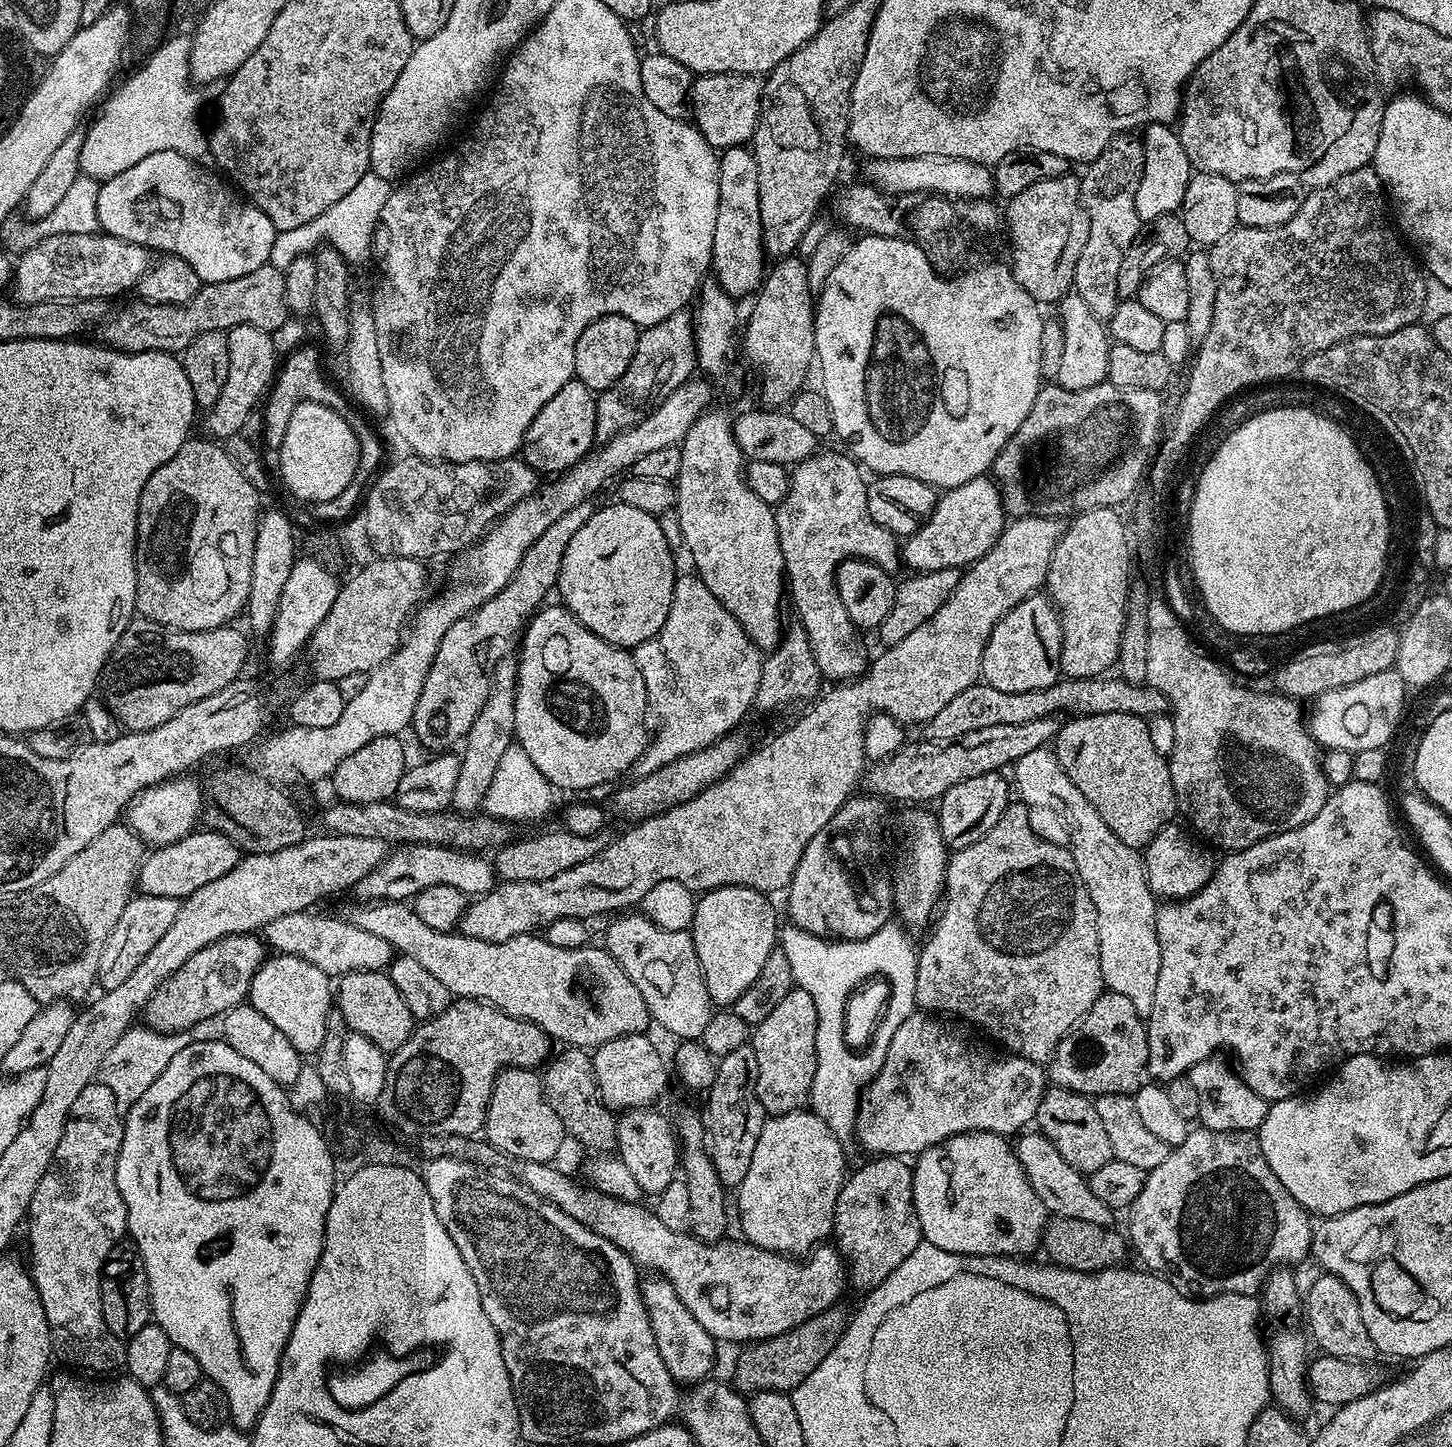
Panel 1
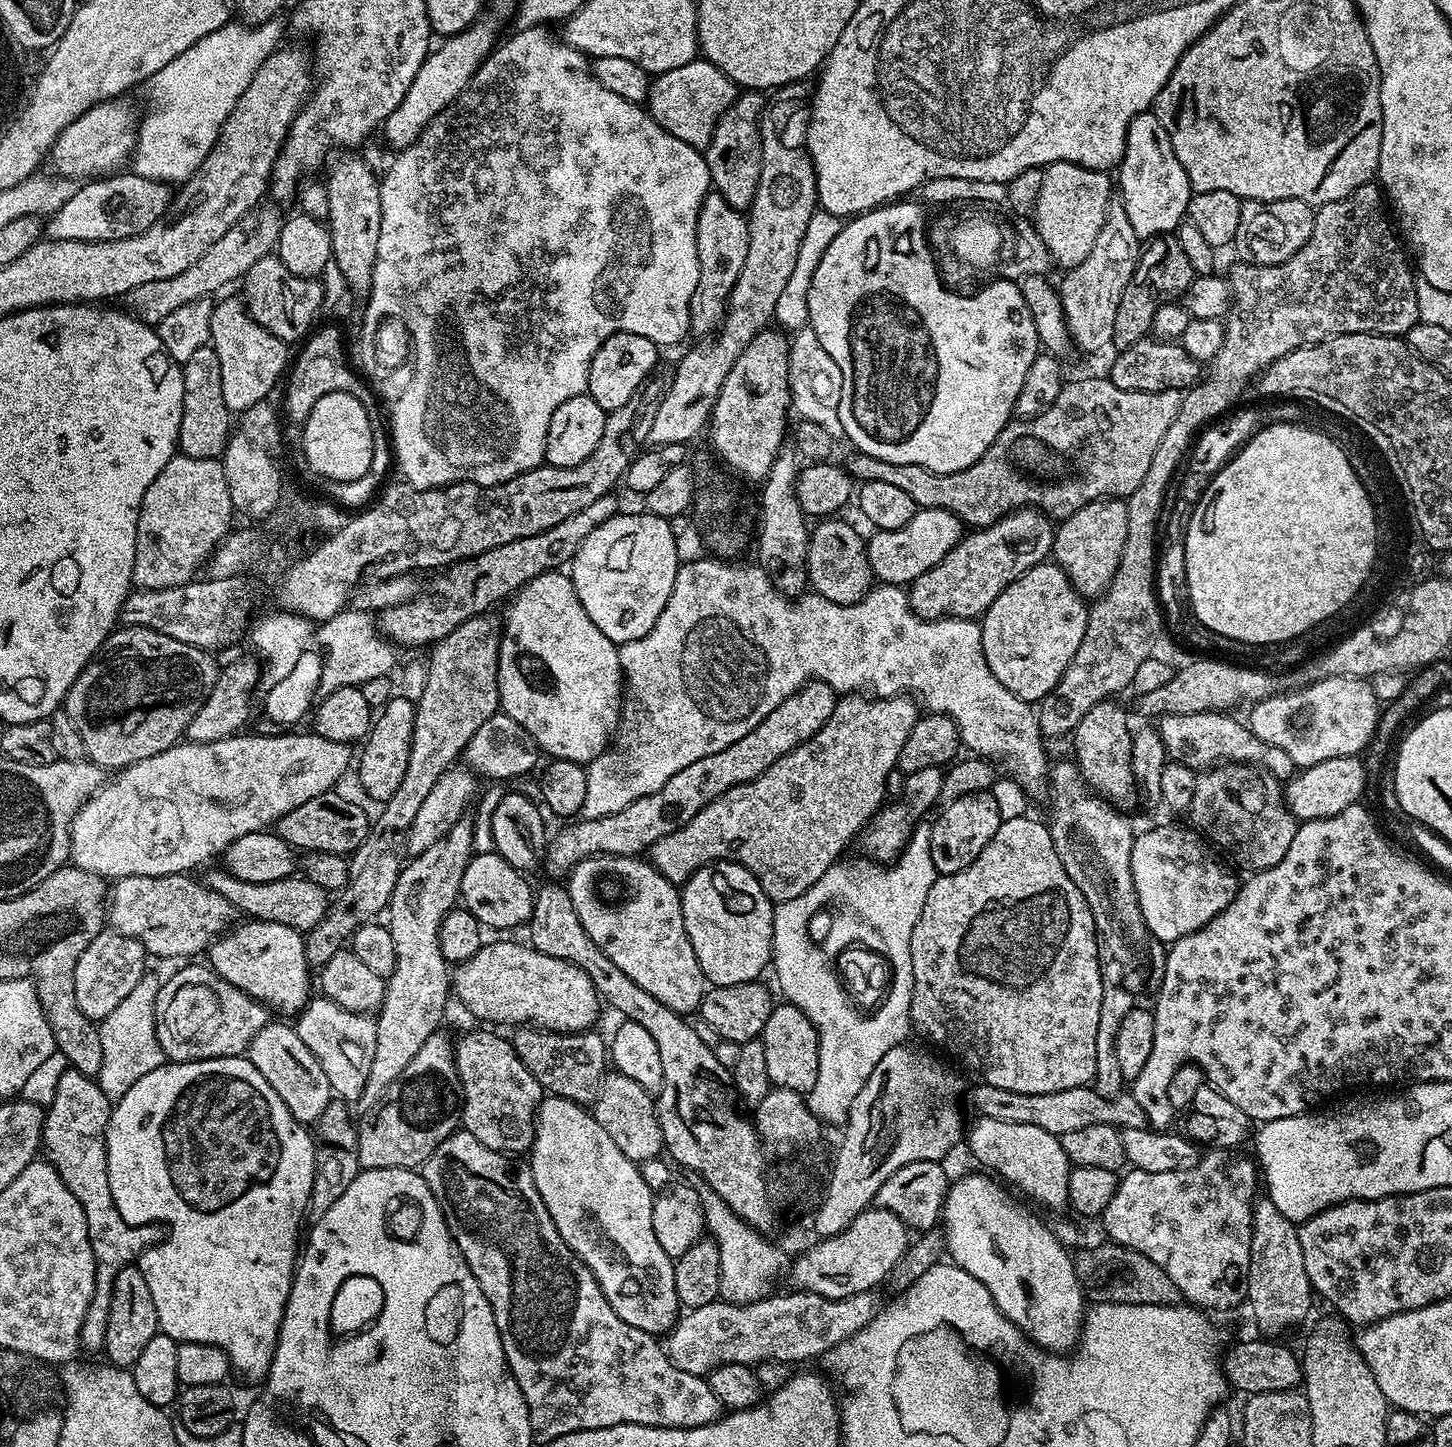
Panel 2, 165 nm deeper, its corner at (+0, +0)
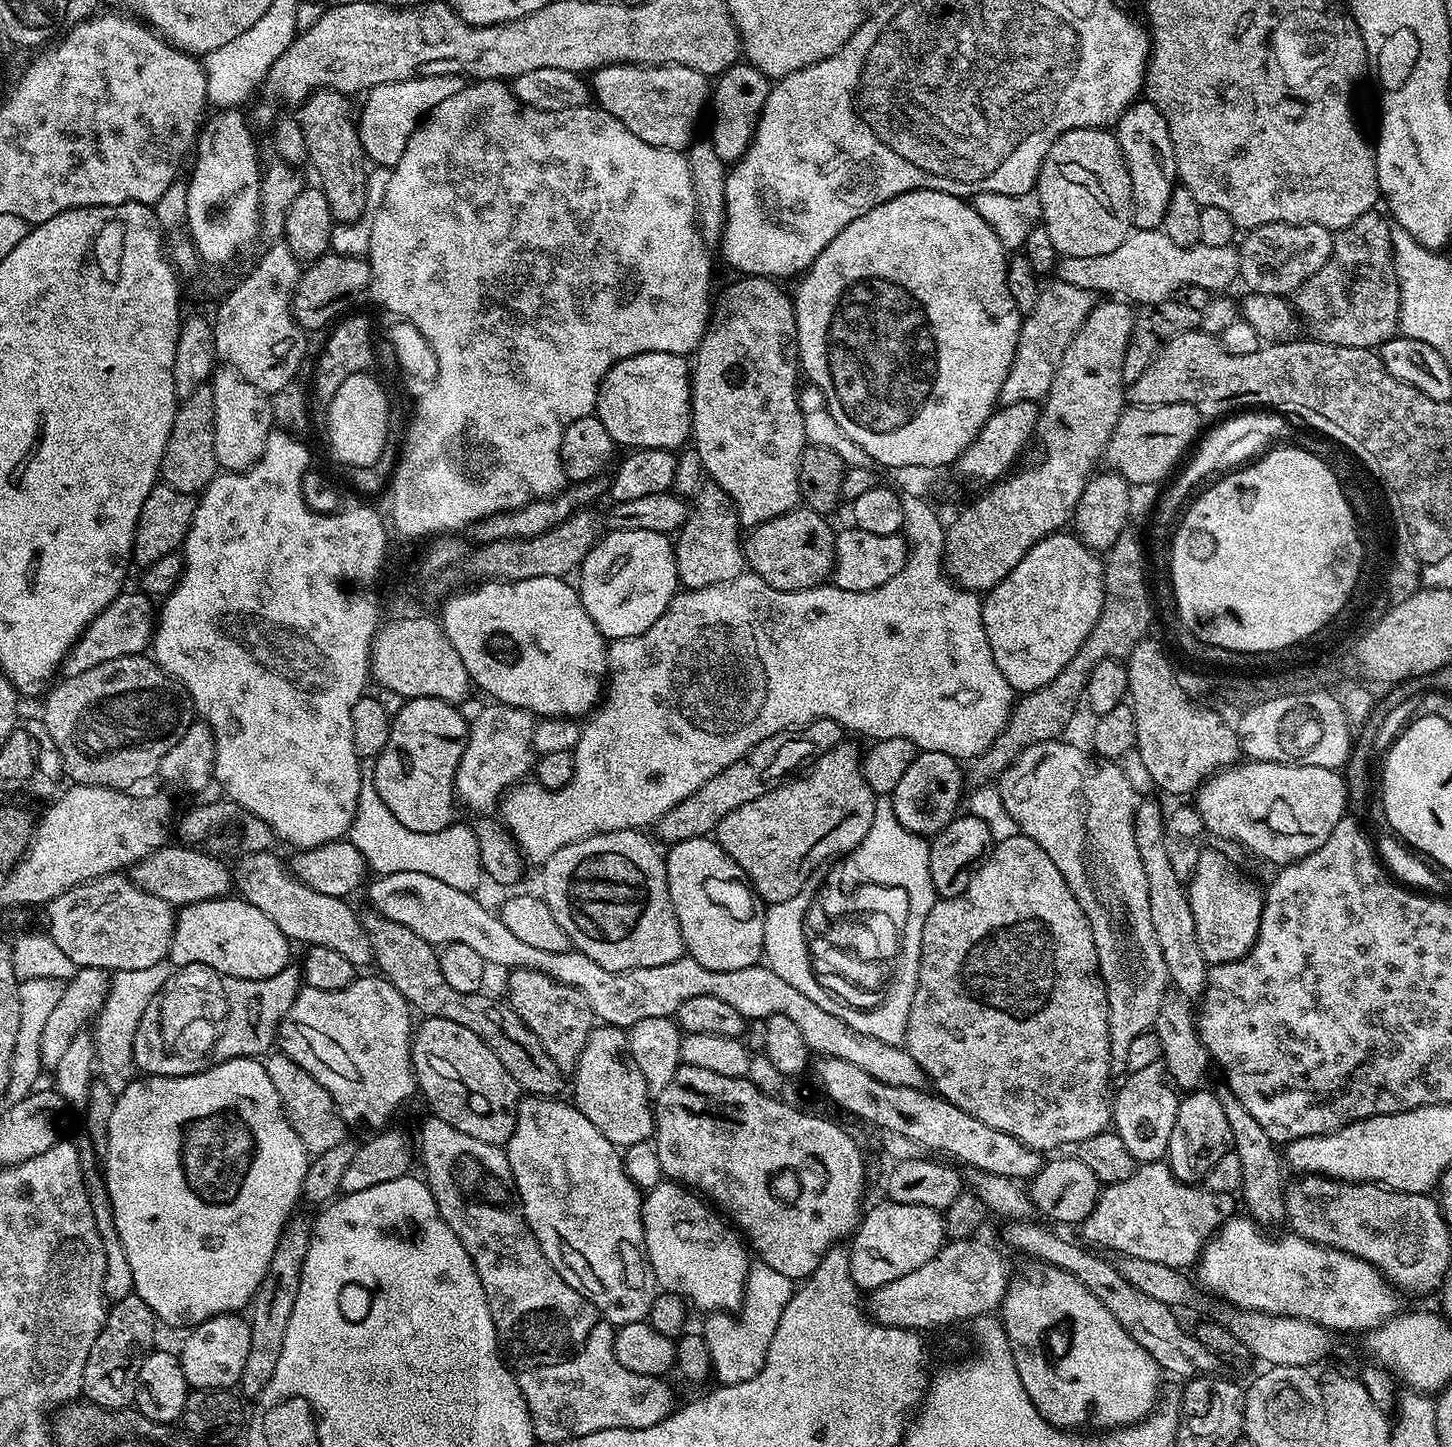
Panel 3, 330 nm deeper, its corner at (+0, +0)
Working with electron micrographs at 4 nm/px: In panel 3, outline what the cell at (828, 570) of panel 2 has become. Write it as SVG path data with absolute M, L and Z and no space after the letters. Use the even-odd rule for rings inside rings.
M797 506L791 508L786 514L762 522L747 533L742 544L747 567L774 590L793 592L819 588L820 585L829 583L832 569L836 566L836 532L828 525L828 520L829 517L823 512L816 512L807 506Z

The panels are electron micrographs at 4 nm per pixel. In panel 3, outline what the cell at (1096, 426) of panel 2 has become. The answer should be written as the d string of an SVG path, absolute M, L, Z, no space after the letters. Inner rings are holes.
M1167 404L1153 408L1125 407L1123 414L1118 418L1118 426L1114 426L1112 437L1108 439L1107 467L1126 478L1132 486L1156 484L1164 479L1167 481L1168 471L1176 463L1175 468L1181 463L1180 455L1189 447L1188 452L1201 435L1200 423L1202 417L1199 410L1189 404Z

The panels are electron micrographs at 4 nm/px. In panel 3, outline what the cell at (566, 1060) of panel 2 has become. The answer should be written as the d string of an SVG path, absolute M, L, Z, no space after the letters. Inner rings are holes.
M514 968L507 976L508 1000L517 1018L532 1031L538 1047L546 1050L562 1071L571 1073L597 1023L590 1002L586 1002L582 990L574 990L574 986L566 986L533 968Z

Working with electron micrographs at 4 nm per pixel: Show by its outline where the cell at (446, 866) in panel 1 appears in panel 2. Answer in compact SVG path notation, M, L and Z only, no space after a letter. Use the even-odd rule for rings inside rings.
M497 851L476 852L466 866L460 883L460 900L463 907L485 929L516 928L527 925L533 908L534 888L528 885L529 878L523 871L516 869Z

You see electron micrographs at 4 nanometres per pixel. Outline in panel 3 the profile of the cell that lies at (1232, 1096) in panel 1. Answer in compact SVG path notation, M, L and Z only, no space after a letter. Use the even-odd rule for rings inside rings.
M1193 1090L1183 1097L1181 1104L1175 1105L1174 1130L1168 1139L1167 1163L1172 1169L1172 1175L1186 1184L1203 1181L1214 1162L1218 1162L1218 1158L1222 1158L1222 1154L1226 1154L1233 1147L1222 1102L1218 1102L1215 1091L1204 1091Z

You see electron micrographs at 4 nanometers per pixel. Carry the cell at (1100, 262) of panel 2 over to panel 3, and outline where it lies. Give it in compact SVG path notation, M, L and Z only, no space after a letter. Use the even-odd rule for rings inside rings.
M1053 279L1051 283L1041 287L1038 302L1034 302L1034 310L1027 312L1021 319L1014 362L1010 366L1010 374L1006 374L1006 382L1002 382L1001 405L1043 401L1054 382L1062 354L1066 354L1066 346L1070 346L1074 334L1078 334L1090 314L1094 303L1093 293L1058 279Z

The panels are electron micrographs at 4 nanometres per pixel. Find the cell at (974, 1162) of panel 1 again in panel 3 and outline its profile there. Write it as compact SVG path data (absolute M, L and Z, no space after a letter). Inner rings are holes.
M1024 1262L1009 1279L1004 1301L998 1309L998 1319L1004 1326L1014 1366L1018 1366L1018 1378L1022 1378L1030 1402L1038 1414L1056 1428L1084 1430L1087 1424L1092 1430L1127 1428L1156 1411L1161 1399L1162 1370L1154 1358L1150 1358L1150 1354L1146 1354L1146 1350L1118 1326L1118 1318L1114 1318L1114 1314L1110 1314L1110 1310L1106 1310L1106 1306L1102 1306L1102 1302L1074 1278L1074 1274L1049 1264Z

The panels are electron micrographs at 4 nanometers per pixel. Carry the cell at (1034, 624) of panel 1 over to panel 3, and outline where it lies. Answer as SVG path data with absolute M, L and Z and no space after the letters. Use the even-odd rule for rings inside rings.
M1061 530L1055 532L1053 536L1042 538L1042 542L1035 544L1022 558L1022 562L1018 562L1018 566L1014 566L1014 570L1010 570L1010 574L1006 574L1006 578L1002 578L1002 582L995 584L986 593L980 605L982 626L986 630L986 642L990 642L990 654L994 654L994 662L998 662L998 670L1002 670L1002 678L1006 678L1006 682L1012 688L1013 693L1027 694L1029 692L1037 692L1039 688L1046 687L1051 680L1058 678L1058 674L1070 662L1070 658L1074 658L1074 654L1078 654L1078 650L1082 646L1082 642L1086 642L1090 630L1094 630L1094 626L1098 622L1098 614L1102 614L1103 605L1104 561L1093 549L1082 543L1079 536L1071 531Z

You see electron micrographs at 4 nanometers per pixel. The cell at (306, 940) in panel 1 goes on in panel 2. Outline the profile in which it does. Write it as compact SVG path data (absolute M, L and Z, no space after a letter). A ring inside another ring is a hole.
M188 874L179 876L121 876L111 885L110 891L106 897L106 924L111 931L120 932L123 936L134 938L143 946L145 953L149 957L152 956L192 956L195 952L203 953L208 945L216 939L217 936L227 932L233 927L232 919L238 916L236 907L230 902L226 902L226 898L222 898L222 894L214 894L214 890L210 890L199 880L191 880L193 877Z

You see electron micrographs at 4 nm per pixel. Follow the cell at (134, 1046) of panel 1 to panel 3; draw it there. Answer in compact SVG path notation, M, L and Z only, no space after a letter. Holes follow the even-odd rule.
M161 962L154 966L145 966L143 970L122 970L111 973L104 1004L94 1017L94 1025L96 1024L94 1039L96 1068L112 1092L118 1094L134 1079L132 1058L134 1034L138 1034L138 1022L142 1022L142 1014L146 1014L153 1007L158 993L171 978L173 971L171 963Z

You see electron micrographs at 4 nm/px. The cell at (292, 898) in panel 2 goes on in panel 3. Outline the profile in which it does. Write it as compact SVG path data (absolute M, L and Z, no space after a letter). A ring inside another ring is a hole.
M165 846L149 852L146 858L131 865L130 879L142 890L146 890L146 894L154 894L154 898L162 898L173 906L218 900L233 891L233 873L229 865L228 868L224 865L227 863L221 857L211 856L198 848L175 847Z

